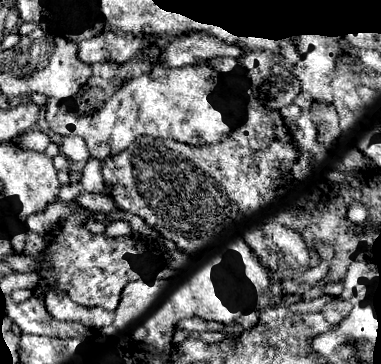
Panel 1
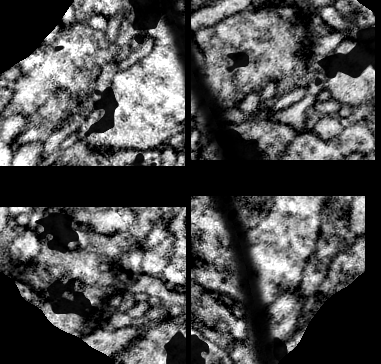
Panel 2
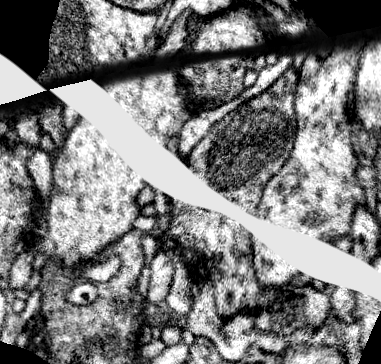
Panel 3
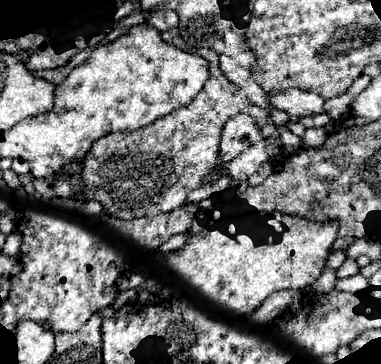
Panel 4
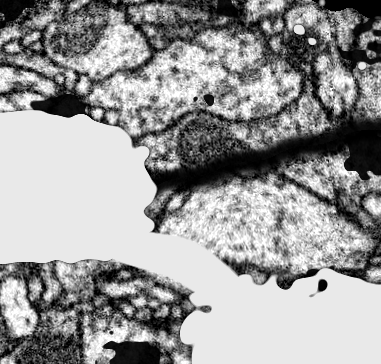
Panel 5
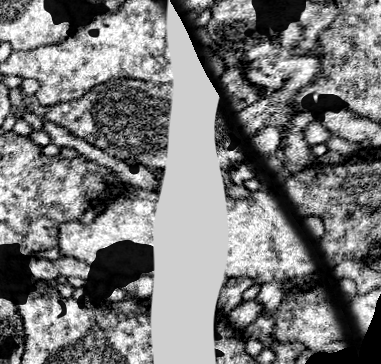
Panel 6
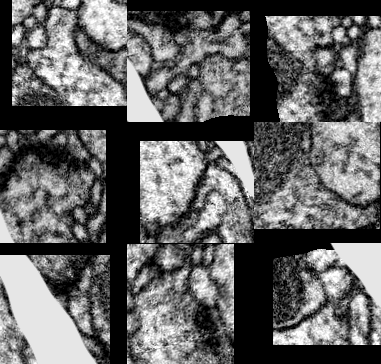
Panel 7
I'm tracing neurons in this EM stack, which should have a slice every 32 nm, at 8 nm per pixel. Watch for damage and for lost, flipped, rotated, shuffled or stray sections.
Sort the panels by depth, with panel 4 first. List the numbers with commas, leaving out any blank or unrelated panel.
4, 5, 6, 3, 7, 2, 1

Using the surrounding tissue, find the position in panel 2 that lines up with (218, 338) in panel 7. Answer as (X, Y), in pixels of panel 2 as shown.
(72, 120)

